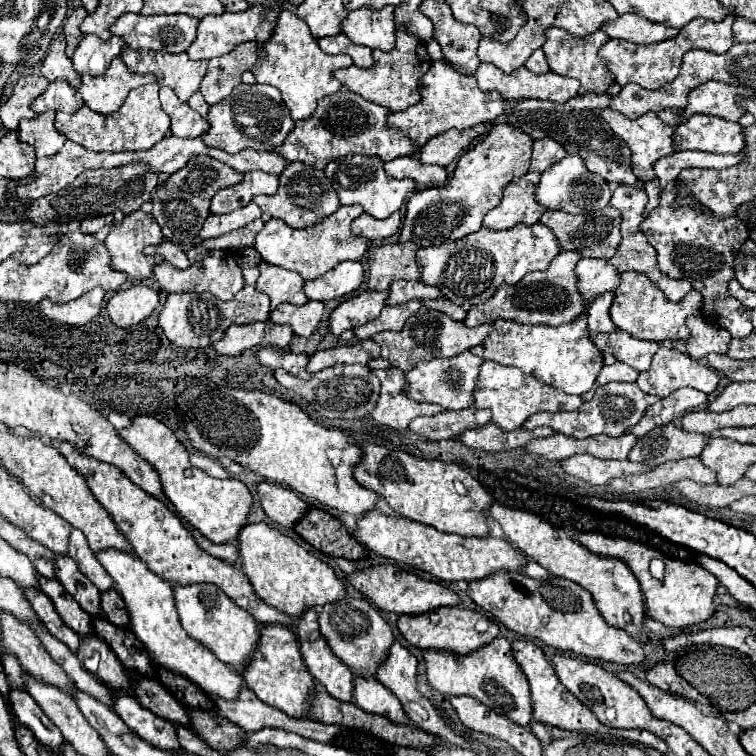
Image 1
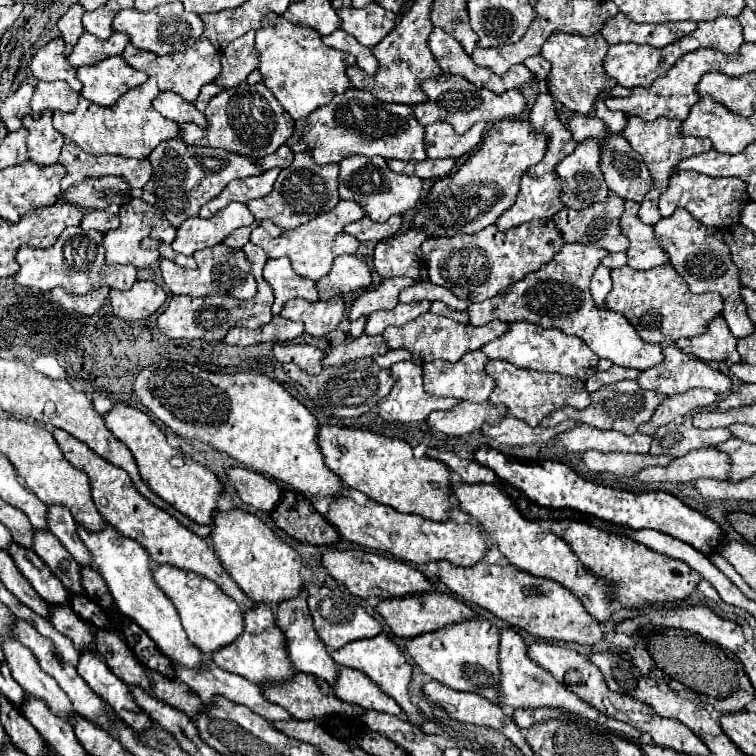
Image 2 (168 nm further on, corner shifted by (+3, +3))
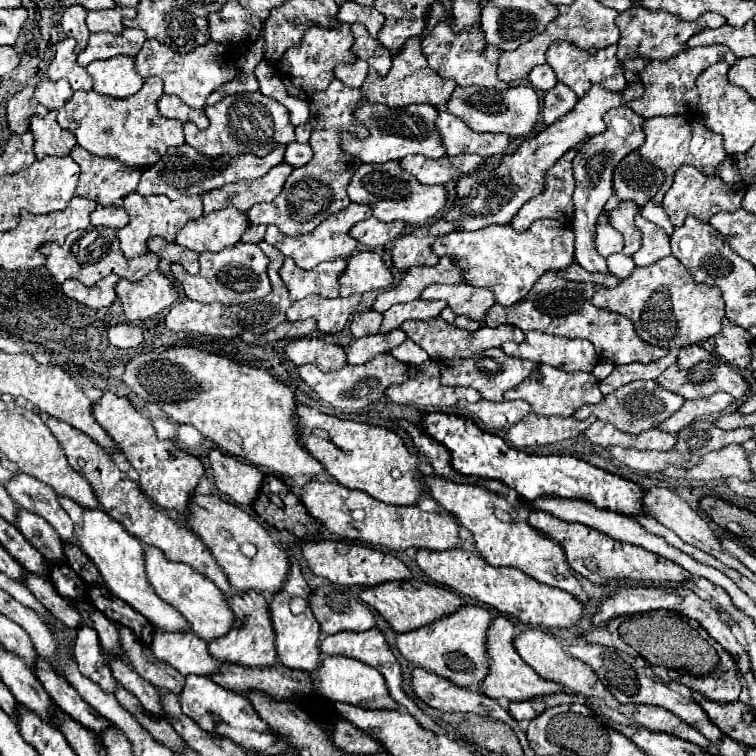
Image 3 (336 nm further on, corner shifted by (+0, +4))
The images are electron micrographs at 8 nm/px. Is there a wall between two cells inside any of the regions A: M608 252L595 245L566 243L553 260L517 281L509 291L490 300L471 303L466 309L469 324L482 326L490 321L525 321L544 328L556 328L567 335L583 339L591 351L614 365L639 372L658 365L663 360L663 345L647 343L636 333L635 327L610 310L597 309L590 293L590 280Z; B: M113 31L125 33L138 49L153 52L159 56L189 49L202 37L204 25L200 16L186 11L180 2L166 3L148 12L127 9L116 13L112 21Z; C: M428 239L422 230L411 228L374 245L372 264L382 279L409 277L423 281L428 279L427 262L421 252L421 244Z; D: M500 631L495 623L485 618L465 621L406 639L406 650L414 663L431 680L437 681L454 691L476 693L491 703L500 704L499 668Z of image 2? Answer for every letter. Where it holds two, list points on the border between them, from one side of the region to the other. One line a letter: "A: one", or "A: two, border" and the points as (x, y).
A: one
B: one
C: one
D: one

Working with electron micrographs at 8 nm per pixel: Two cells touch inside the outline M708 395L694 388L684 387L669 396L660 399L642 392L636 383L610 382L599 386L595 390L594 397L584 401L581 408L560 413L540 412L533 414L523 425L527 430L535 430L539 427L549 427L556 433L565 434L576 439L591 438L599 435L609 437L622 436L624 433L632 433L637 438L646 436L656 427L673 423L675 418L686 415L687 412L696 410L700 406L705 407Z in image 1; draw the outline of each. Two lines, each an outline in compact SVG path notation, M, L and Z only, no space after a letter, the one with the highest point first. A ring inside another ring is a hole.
M610 382L599 386L595 390L594 397L584 401L581 408L573 411L563 411L560 413L540 412L533 414L523 425L527 430L535 430L539 427L549 427L556 433L565 434L576 439L591 438L599 435L609 437L622 436L629 429L640 422L645 415L646 409L661 400L658 396L653 396L642 392L636 383Z
M690 387L680 388L648 407L640 422L631 427L628 432L637 438L644 437L651 431L655 431L656 427L673 423L675 418L682 417L687 412L696 410L700 406L706 408L707 402L708 395L704 392Z

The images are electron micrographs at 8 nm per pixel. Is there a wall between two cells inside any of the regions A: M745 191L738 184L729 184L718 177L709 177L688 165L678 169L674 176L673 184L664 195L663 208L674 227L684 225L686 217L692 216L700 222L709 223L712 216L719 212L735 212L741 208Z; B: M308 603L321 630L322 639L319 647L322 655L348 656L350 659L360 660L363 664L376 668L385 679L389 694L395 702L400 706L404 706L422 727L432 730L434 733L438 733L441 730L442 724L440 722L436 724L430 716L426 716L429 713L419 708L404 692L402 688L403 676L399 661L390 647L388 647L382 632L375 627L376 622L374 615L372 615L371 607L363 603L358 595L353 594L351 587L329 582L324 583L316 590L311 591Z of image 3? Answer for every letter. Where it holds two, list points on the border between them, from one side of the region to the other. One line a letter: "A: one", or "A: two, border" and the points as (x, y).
A: one
B: two, border (374, 627), (366, 628), (363, 631), (337, 631), (322, 638)

